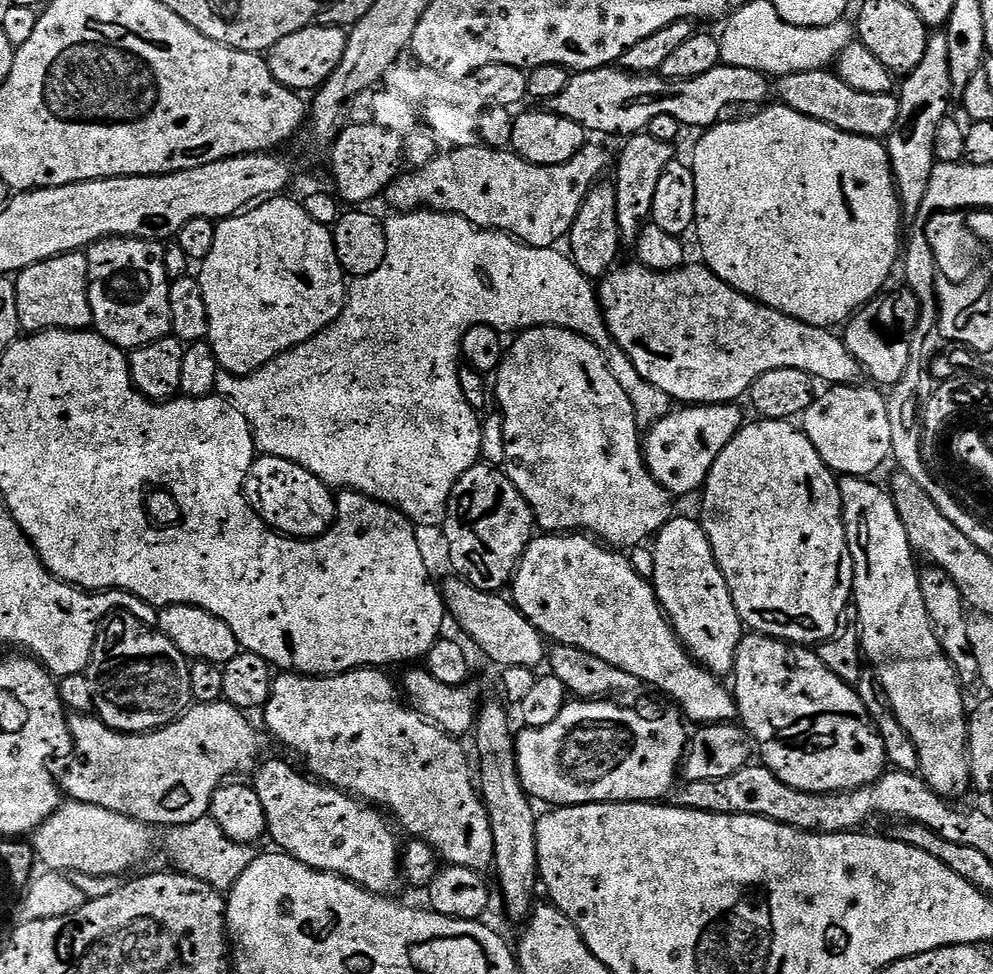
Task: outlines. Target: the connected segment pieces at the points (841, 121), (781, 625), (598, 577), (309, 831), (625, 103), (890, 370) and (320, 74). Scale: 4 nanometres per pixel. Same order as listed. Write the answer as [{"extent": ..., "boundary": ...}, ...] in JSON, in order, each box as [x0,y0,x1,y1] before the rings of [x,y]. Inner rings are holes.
[{"extent":[774,70,900,141],"boundary":[[[832,70],[803,72],[781,76],[775,81],[774,92],[779,103],[798,114],[806,114],[823,124],[834,126],[855,136],[883,141],[894,130],[900,113],[900,101],[892,92],[866,94],[846,86],[842,78]]]},{"extent":[698,418,854,646],"boundary":[[[763,418],[753,419],[753,424],[745,423],[739,432],[730,438],[730,442],[725,449],[718,454],[717,460],[714,462],[712,468],[709,470],[708,477],[704,480],[702,487],[702,495],[704,494],[704,501],[700,504],[700,513],[698,519],[704,525],[706,530],[706,538],[710,542],[710,546],[714,550],[714,558],[718,562],[718,566],[722,570],[722,574],[726,578],[726,586],[730,586],[730,594],[734,598],[734,606],[738,610],[740,620],[753,633],[761,636],[770,636],[773,640],[787,640],[790,644],[802,644],[805,646],[819,646],[823,640],[829,640],[835,636],[840,630],[840,619],[846,609],[853,603],[854,597],[852,594],[852,583],[854,582],[854,562],[850,554],[850,546],[848,545],[848,535],[846,534],[846,526],[844,525],[844,507],[842,506],[842,494],[840,493],[840,481],[837,473],[833,472],[831,468],[826,466],[826,462],[822,462],[822,458],[818,454],[818,450],[814,450],[814,446],[810,442],[810,438],[799,427],[795,428],[795,423],[792,420],[766,420]]]},{"extent":[510,534,737,726],"boundary":[[[540,534],[537,535],[528,544],[527,550],[524,551],[524,557],[520,559],[520,565],[516,568],[516,574],[512,578],[510,585],[510,599],[515,604],[517,610],[524,615],[536,629],[539,630],[541,636],[556,644],[564,644],[568,648],[577,648],[578,650],[586,650],[586,654],[594,654],[594,658],[602,658],[602,662],[610,662],[610,666],[618,666],[618,670],[626,670],[626,674],[634,674],[634,678],[640,680],[641,685],[648,686],[653,684],[660,692],[665,692],[672,700],[680,703],[680,708],[693,720],[693,725],[703,726],[706,724],[727,724],[737,719],[736,697],[724,685],[725,681],[717,676],[714,672],[709,672],[702,665],[697,664],[693,660],[692,655],[684,649],[684,645],[676,637],[676,632],[672,629],[672,623],[668,621],[668,617],[664,614],[664,609],[656,600],[656,589],[652,587],[647,579],[644,580],[636,573],[636,568],[627,560],[625,553],[620,550],[613,550],[605,546],[601,541],[593,538],[588,534]]]},{"extent":[254,759,402,894],"boundary":[[[265,759],[255,769],[254,787],[262,798],[262,810],[266,810],[267,835],[277,849],[293,856],[298,862],[319,872],[332,872],[335,876],[354,882],[359,888],[377,894],[392,894],[396,883],[402,880],[402,840],[396,837],[393,821],[381,809],[350,796],[339,788],[329,788],[307,775],[299,776],[284,760]]]},{"extent":[546,63,770,138],"boundary":[[[721,63],[714,70],[706,70],[706,74],[698,74],[698,78],[689,80],[665,80],[659,74],[637,74],[609,66],[569,75],[562,94],[547,101],[546,108],[562,118],[570,118],[570,122],[578,122],[585,133],[601,132],[604,136],[627,138],[643,133],[658,114],[678,118],[685,129],[707,130],[735,104],[763,105],[768,92],[770,96],[769,77],[742,66]]]},{"extent":[842,290,920,386],"boundary":[[[911,290],[904,292],[885,291],[876,299],[864,305],[842,332],[844,345],[854,358],[863,364],[865,373],[877,380],[877,385],[891,386],[906,374],[910,363],[912,336],[920,321],[920,303]],[[848,328],[848,329],[847,329]],[[880,383],[880,384],[879,384]]]},{"extent":[266,22,348,93],"boundary":[[[313,22],[302,30],[294,30],[294,34],[286,34],[286,38],[268,48],[266,59],[270,74],[274,74],[276,81],[292,92],[315,93],[328,81],[330,74],[334,74],[338,62],[342,62],[347,45],[348,32],[345,29]]]}]

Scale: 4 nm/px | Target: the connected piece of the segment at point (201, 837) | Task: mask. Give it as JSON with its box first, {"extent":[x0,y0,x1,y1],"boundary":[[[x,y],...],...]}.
{"extent":[164,815,254,894],"boundary":[[[211,815],[189,824],[169,827],[165,832],[168,833],[164,836],[164,848],[172,859],[171,867],[185,876],[193,876],[214,886],[221,894],[227,893],[234,882],[242,878],[242,872],[250,866],[254,857],[253,849],[249,845],[230,842],[230,838],[222,834],[222,826],[218,826]]]}

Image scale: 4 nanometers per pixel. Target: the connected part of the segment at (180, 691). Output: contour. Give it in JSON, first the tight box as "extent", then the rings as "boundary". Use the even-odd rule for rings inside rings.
{"extent":[86,611,194,732],"boundary":[[[124,611],[109,616],[96,635],[92,661],[86,673],[94,686],[95,715],[106,726],[119,732],[157,732],[180,719],[194,703],[190,694],[190,661],[163,632],[153,625],[152,629],[143,624],[134,613]]]}

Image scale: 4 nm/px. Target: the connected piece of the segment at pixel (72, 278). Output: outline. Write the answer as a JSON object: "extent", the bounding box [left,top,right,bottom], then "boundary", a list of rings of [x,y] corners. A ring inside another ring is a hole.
{"extent":[14,251,92,333],"boundary":[[[83,251],[67,252],[46,262],[38,262],[18,273],[14,283],[18,298],[18,322],[25,333],[49,332],[55,328],[79,332],[92,328],[92,311],[88,297],[88,257]]]}

